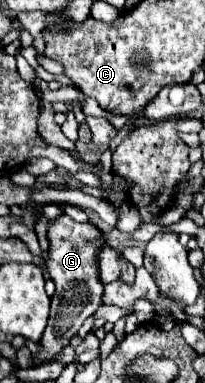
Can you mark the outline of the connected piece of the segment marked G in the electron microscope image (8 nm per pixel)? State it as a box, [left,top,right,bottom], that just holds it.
[32,215,106,367]

